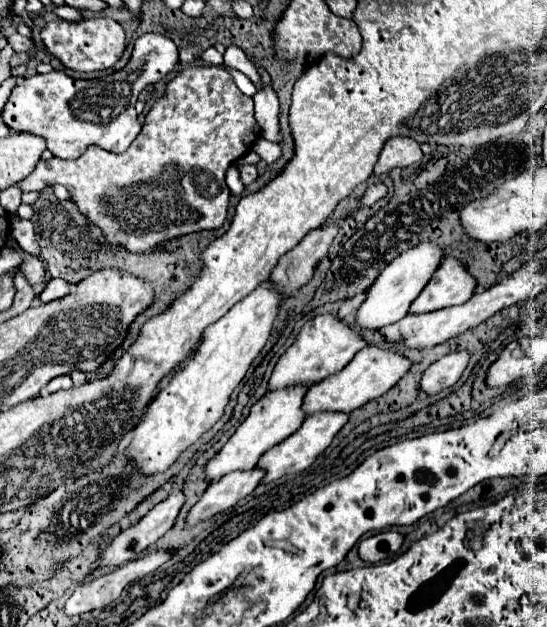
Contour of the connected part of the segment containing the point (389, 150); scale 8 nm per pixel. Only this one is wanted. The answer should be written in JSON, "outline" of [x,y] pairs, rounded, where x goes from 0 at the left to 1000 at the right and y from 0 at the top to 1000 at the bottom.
{"outline":[[[720,217],[702,230],[691,258],[684,265],[684,278],[698,281],[724,265],[750,265],[768,252],[771,252],[771,239],[761,223],[746,217]]]}

